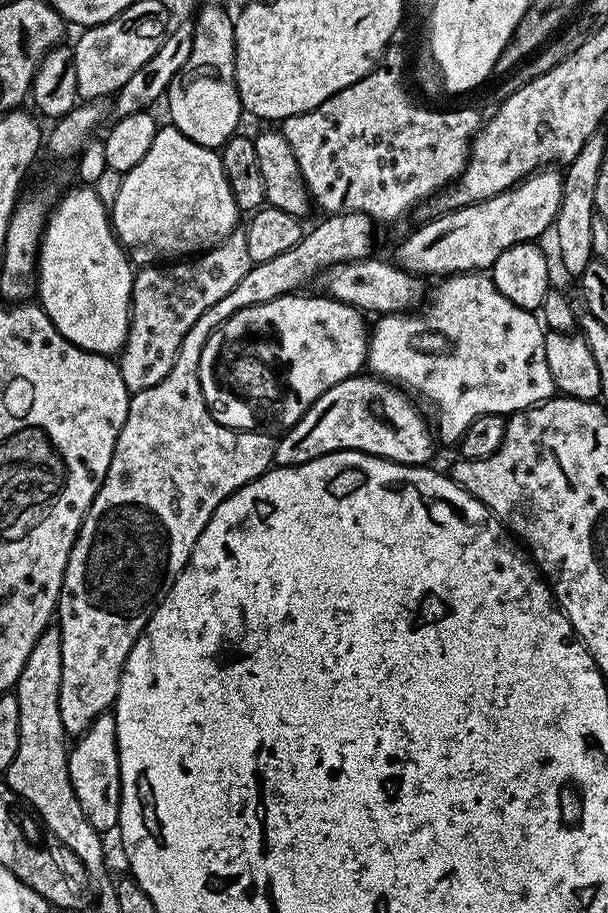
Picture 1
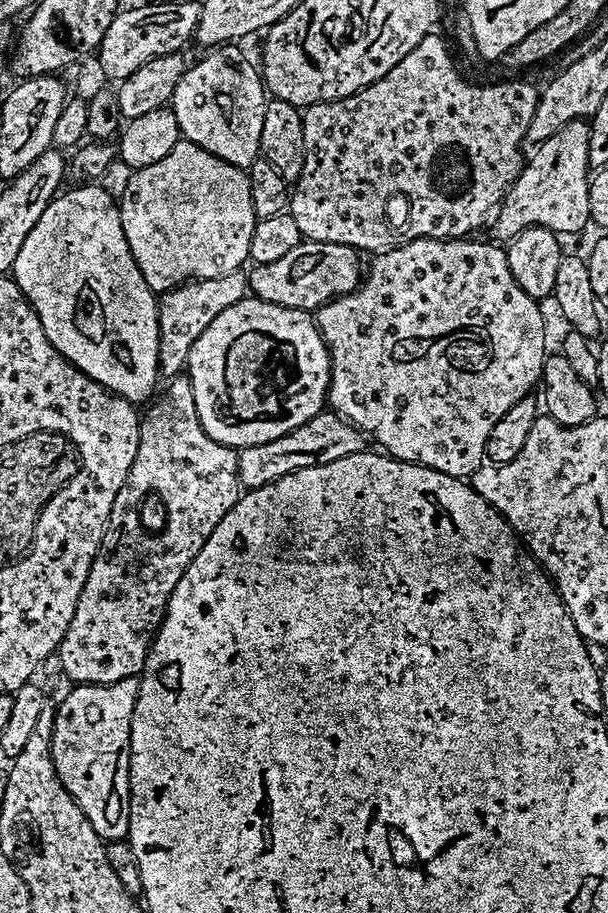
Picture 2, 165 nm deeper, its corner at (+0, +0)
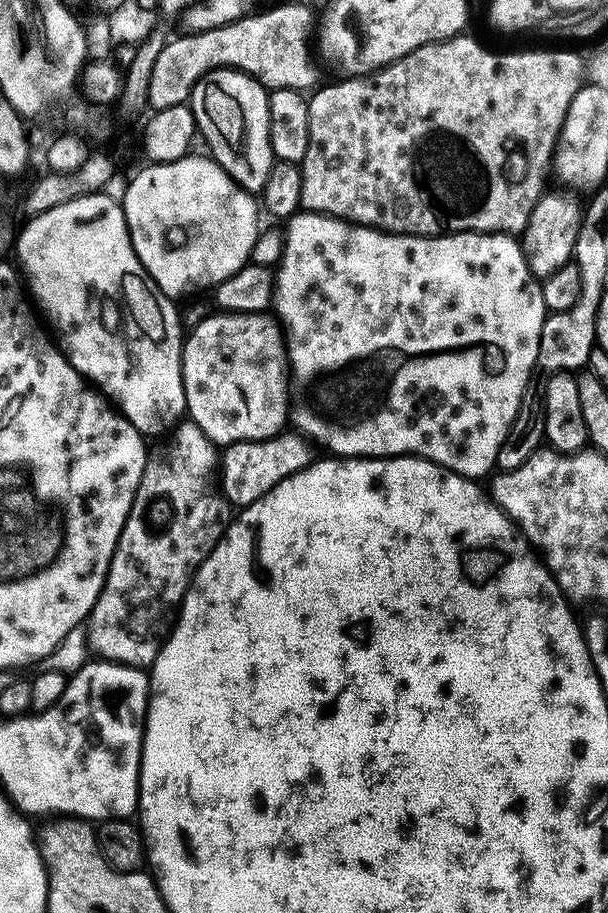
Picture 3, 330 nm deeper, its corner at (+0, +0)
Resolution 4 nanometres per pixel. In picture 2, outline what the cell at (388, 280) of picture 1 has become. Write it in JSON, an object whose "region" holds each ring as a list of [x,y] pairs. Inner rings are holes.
{"region":[[[301,239],[294,250],[274,262],[257,264],[247,273],[251,295],[283,308],[297,308],[306,313],[319,310],[329,300],[350,294],[362,283],[362,268],[357,249],[338,242]]]}

